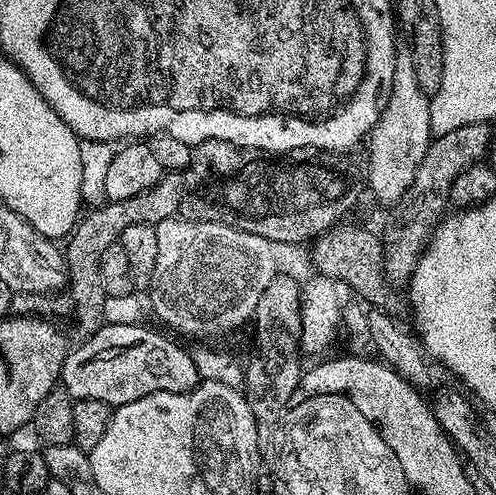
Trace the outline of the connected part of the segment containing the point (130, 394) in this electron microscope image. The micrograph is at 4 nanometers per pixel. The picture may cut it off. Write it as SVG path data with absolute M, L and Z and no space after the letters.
M105 323L67 354L62 388L75 401L97 399L118 407L154 393L187 393L201 378L187 349L143 325Z

